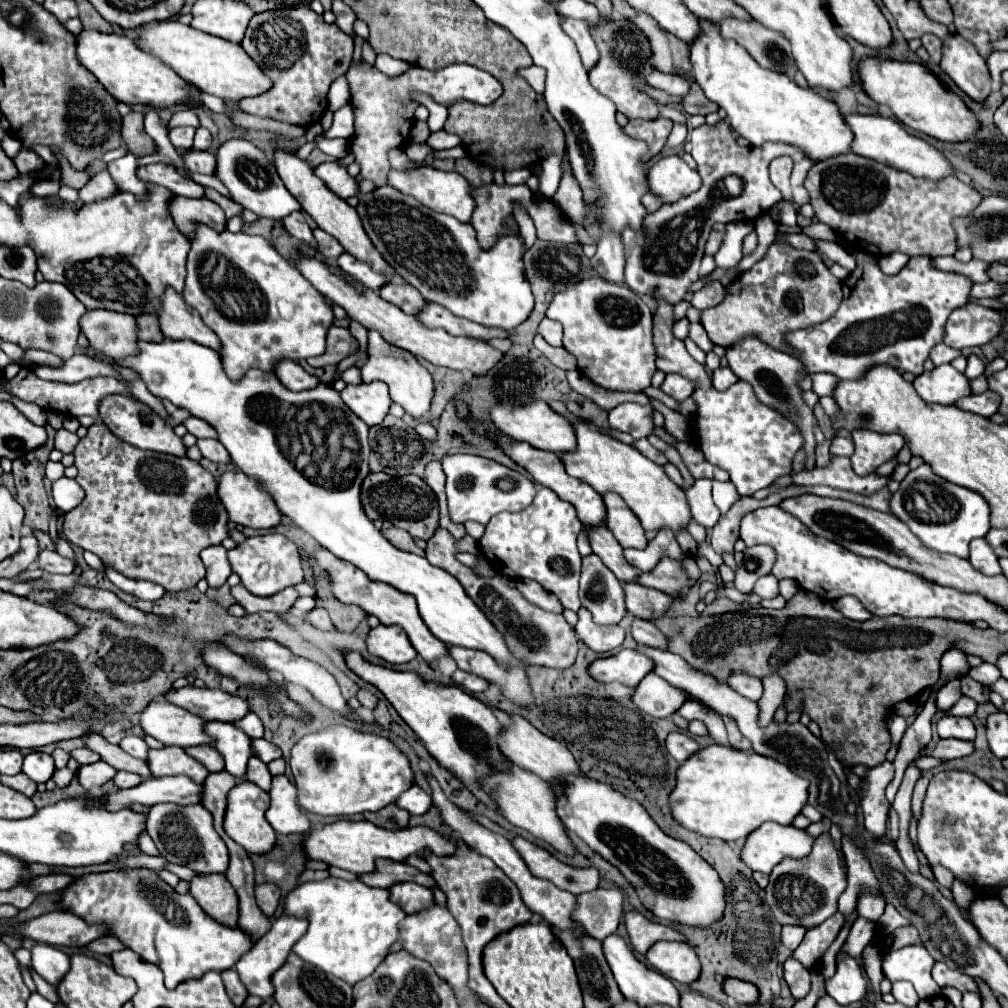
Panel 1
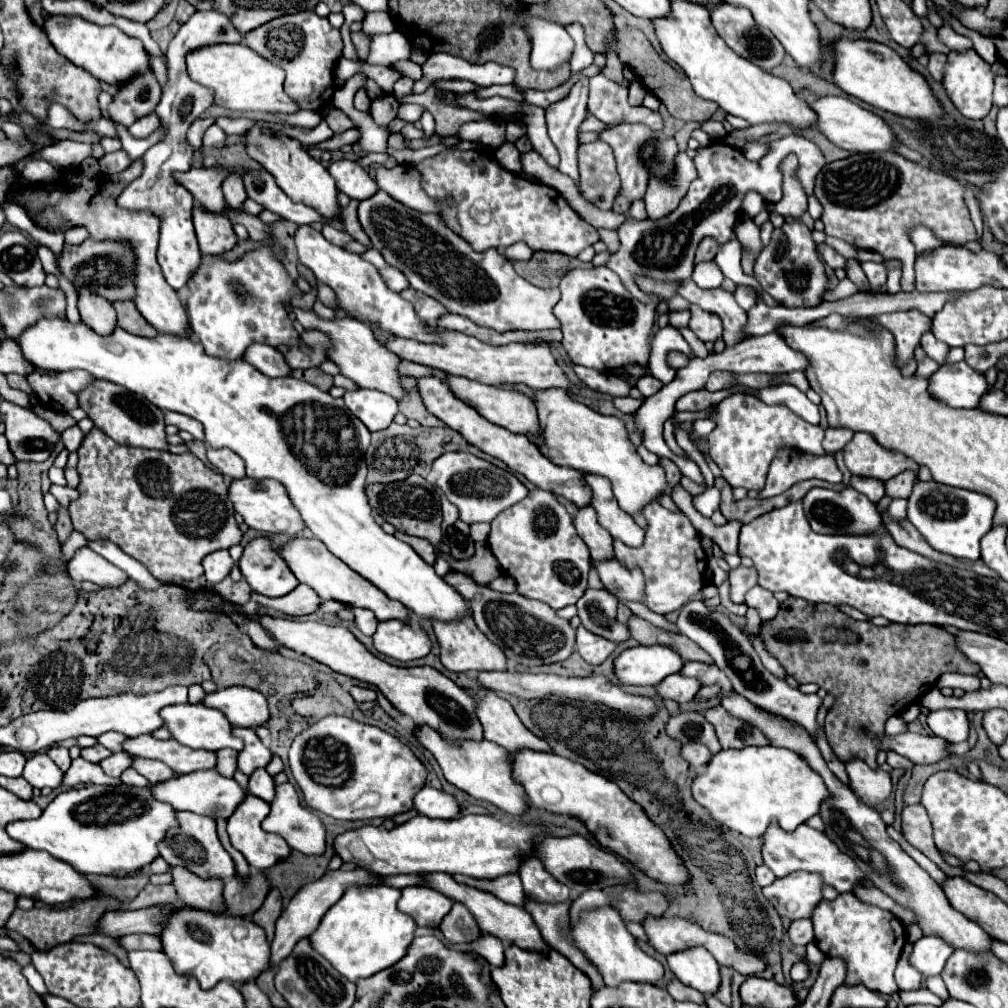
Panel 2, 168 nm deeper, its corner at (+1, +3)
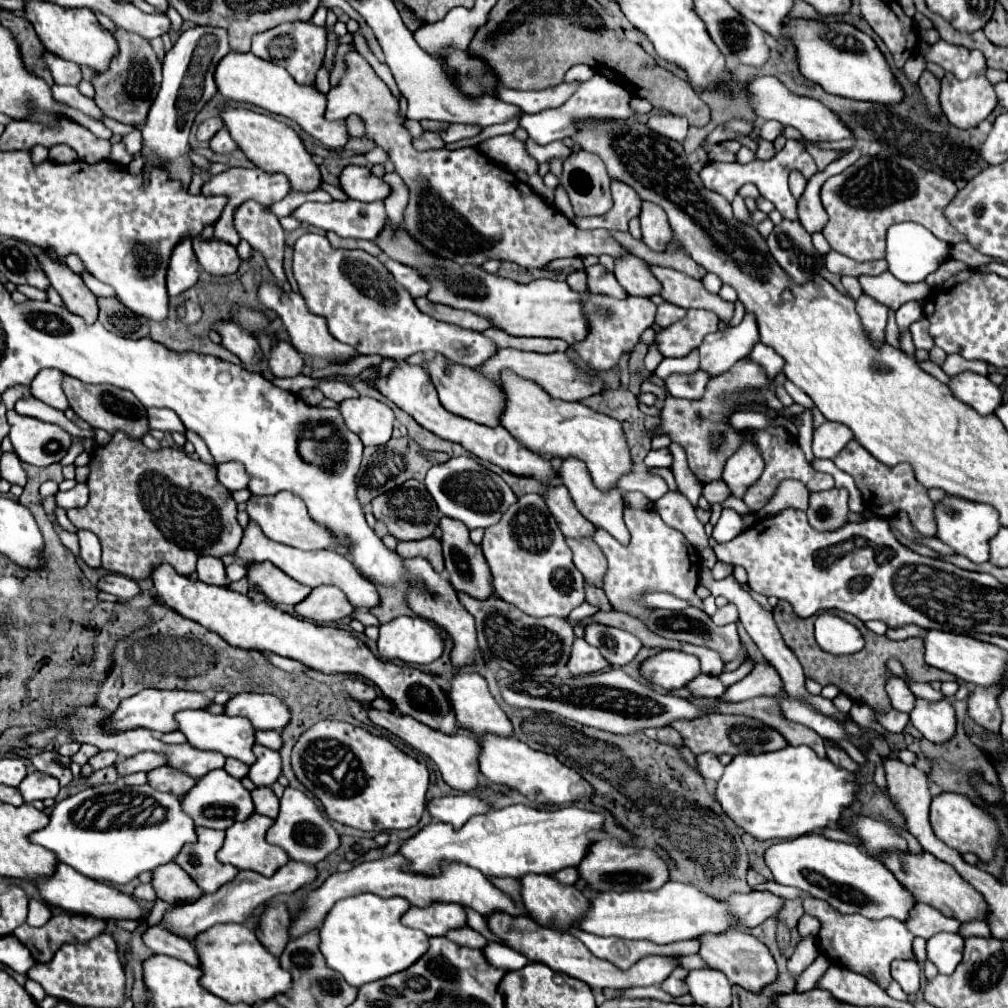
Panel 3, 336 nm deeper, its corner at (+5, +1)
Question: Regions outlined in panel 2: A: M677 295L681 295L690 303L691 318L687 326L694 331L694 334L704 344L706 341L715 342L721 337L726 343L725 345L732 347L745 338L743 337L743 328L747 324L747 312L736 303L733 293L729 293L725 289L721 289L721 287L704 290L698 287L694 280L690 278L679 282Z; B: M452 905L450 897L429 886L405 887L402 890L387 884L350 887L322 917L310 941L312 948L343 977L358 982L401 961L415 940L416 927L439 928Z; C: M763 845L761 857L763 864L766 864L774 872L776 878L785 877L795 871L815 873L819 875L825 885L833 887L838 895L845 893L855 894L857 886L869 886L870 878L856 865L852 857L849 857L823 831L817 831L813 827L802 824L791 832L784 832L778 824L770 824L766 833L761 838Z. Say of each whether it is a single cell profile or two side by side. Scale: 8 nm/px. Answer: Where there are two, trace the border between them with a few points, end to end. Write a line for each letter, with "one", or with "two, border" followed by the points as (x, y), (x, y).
A: two, border (690, 304), (697, 304), (701, 308), (713, 312), (721, 320), (722, 337)
B: two, border (401, 890), (396, 906), (407, 914), (416, 926)
C: one

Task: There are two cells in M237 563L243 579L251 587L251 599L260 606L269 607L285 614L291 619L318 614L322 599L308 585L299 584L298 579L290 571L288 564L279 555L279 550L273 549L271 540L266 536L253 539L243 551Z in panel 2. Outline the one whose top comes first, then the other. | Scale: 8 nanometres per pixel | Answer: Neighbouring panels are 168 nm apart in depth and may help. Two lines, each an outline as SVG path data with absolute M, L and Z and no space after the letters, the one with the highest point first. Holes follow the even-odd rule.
M268 537L253 539L243 552L237 564L252 592L278 598L288 595L298 586L298 579L280 557L279 550L273 549Z
M298 584L296 589L282 597L265 597L265 595L252 592L251 599L260 606L275 609L291 619L318 614L318 608L322 605L323 601L314 589L303 584Z

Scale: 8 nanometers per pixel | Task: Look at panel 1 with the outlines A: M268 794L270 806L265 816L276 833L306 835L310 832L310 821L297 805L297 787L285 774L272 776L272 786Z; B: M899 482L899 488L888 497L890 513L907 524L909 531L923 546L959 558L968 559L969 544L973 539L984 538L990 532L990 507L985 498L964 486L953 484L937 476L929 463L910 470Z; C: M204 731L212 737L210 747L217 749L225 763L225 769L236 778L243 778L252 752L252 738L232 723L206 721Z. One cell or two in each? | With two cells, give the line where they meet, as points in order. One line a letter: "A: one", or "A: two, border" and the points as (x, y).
A: one
B: one
C: one

